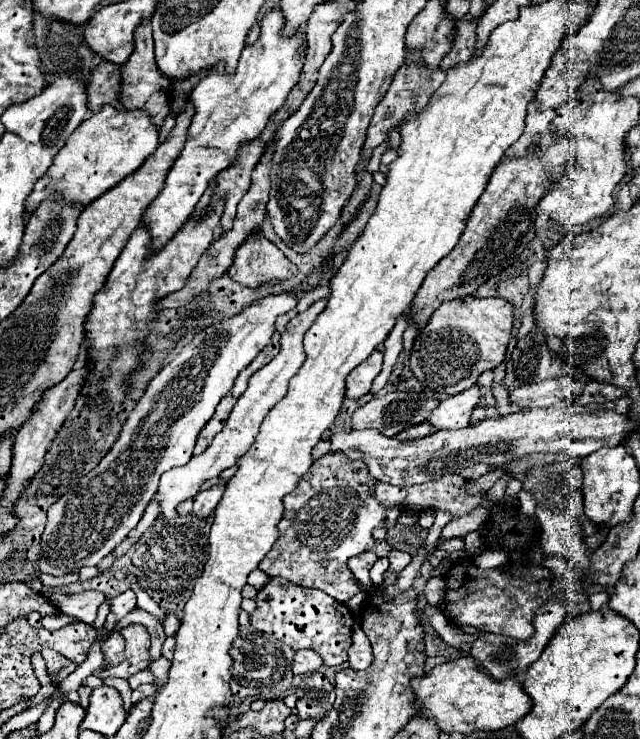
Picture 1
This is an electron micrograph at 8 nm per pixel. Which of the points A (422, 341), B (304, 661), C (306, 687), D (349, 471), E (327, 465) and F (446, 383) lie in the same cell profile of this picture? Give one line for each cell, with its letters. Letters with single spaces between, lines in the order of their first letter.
A F
B
C
D E

